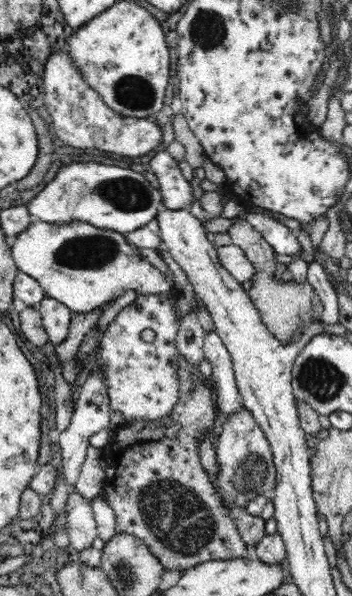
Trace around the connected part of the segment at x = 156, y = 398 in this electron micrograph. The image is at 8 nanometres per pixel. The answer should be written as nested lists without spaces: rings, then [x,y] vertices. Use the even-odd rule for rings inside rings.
[[[144,294],[134,304],[120,310],[120,314],[102,332],[96,366],[104,370],[106,392],[112,412],[124,414],[126,424],[132,420],[158,420],[172,412],[180,400],[180,380],[176,372],[178,348],[176,334],[180,332],[180,318],[174,312],[176,300],[168,294]],[[154,330],[154,342],[144,342],[142,332]]]

